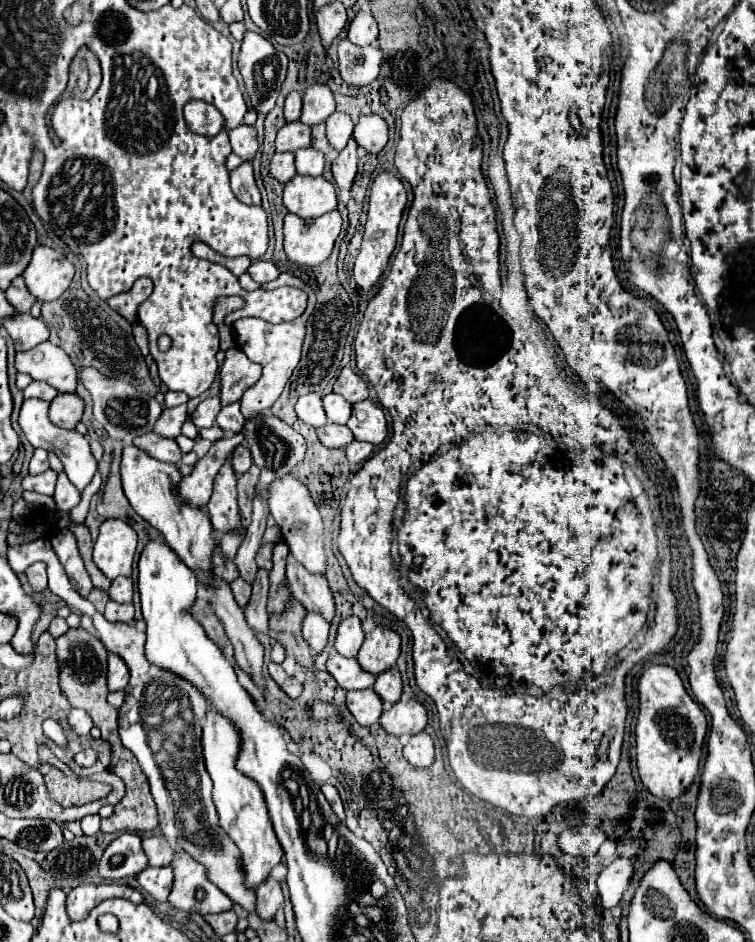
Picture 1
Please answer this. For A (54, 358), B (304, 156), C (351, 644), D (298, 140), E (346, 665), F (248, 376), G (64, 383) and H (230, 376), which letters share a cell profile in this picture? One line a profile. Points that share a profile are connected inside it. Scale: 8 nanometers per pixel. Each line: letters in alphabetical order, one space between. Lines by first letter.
A G
B
C
D
E
F H

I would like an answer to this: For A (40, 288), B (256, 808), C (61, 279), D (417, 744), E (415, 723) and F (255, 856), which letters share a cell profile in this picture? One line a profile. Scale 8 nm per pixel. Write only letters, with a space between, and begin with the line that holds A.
A C
B F
D
E

